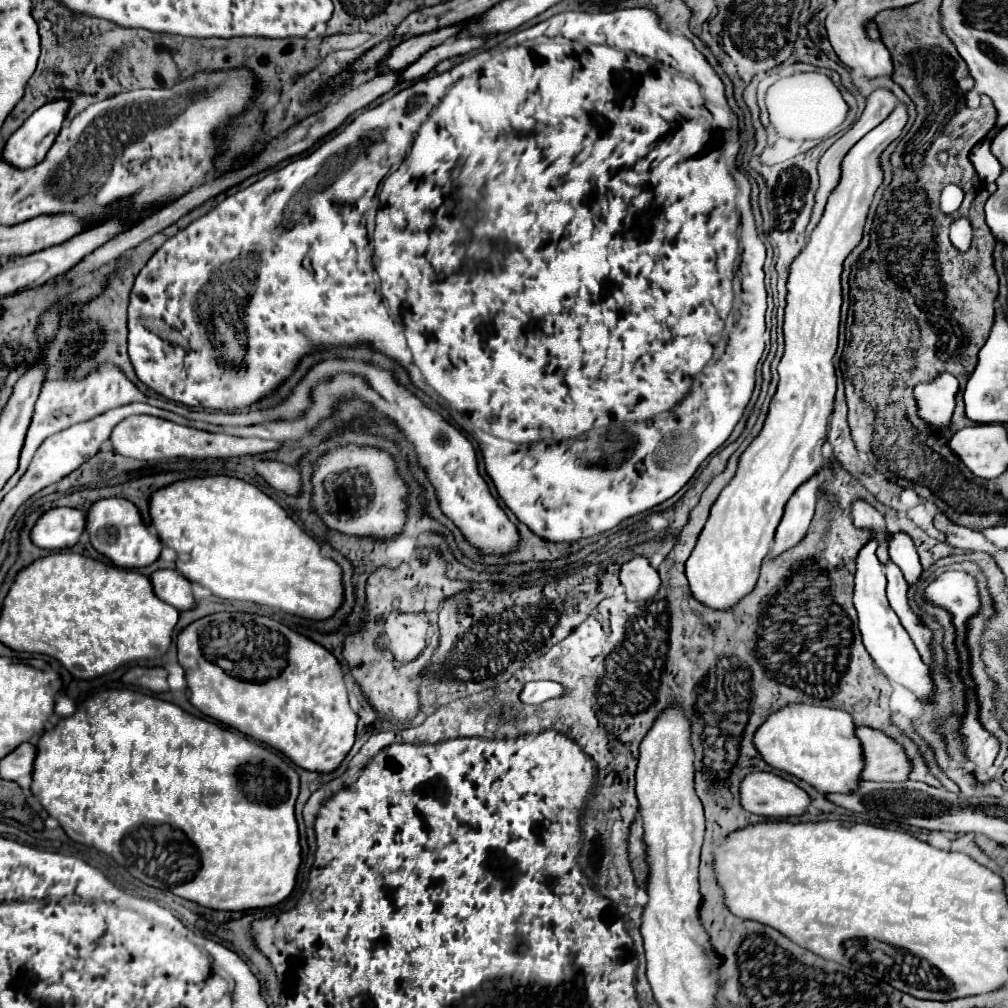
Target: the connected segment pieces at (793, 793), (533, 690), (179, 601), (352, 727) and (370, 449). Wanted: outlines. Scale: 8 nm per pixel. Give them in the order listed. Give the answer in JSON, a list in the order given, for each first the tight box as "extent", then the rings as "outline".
[{"extent":[740,772,810,818],"outline":[[[752,772],[740,782],[740,804],[756,816],[788,818],[804,814],[810,796],[772,772]]]},{"extent":[520,682,564,704],"outline":[[[526,682],[520,692],[520,700],[524,704],[542,704],[544,700],[558,698],[562,694],[564,686],[560,686],[558,682]]]},{"extent":[150,570,196,610],"outline":[[[156,570],[150,576],[150,582],[154,594],[160,600],[172,604],[176,610],[190,610],[196,606],[190,582],[184,576],[180,576],[178,570]]]},{"extent":[178,612,358,772],"outline":[[[216,612],[188,624],[178,634],[178,662],[184,668],[190,702],[206,716],[284,752],[296,766],[310,772],[332,772],[354,744],[358,714],[348,702],[340,662],[314,640],[282,622],[250,612]]]},{"extent":[312,444,410,540],"outline":[[[342,444],[332,450],[326,450],[318,456],[312,464],[312,506],[322,522],[340,534],[360,536],[360,538],[378,538],[390,540],[398,536],[406,522],[408,522],[408,496],[410,490],[406,482],[400,478],[394,456],[388,450],[380,450],[374,446],[356,446],[356,444]]]}]

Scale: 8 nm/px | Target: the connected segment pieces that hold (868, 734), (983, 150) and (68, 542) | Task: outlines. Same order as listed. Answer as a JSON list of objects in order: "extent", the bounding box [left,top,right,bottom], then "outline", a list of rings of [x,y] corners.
[{"extent":[854,726,910,782],"outline":[[[856,726],[854,734],[864,752],[864,770],[860,774],[862,780],[902,782],[908,778],[910,762],[892,738],[866,726]]]},{"extent":[970,138,1000,182],"outline":[[[984,138],[982,142],[978,142],[972,150],[970,150],[970,160],[972,160],[972,166],[976,168],[978,176],[984,180],[984,182],[994,182],[996,176],[1000,176],[1000,162],[998,158],[990,152],[990,140]]]},{"extent":[30,508,86,550],"outline":[[[50,508],[30,530],[30,540],[38,548],[66,550],[72,548],[84,532],[86,516],[76,508]]]}]

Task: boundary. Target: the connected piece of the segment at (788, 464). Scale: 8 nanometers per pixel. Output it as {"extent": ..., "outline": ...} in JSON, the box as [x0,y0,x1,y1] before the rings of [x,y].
{"extent":[686,104,908,610],"outline":[[[898,104],[884,122],[872,128],[864,138],[860,138],[850,148],[850,152],[842,162],[840,184],[830,194],[824,216],[814,228],[814,232],[810,234],[810,240],[804,252],[794,260],[790,268],[790,278],[786,284],[788,304],[784,310],[784,356],[778,364],[780,380],[778,380],[776,394],[770,402],[768,416],[764,420],[760,434],[740,454],[736,474],[730,480],[730,484],[720,492],[718,500],[712,504],[708,520],[686,562],[686,576],[690,582],[690,590],[694,598],[704,602],[706,606],[712,606],[718,610],[730,608],[754,588],[756,578],[760,574],[760,564],[770,550],[776,526],[784,514],[784,506],[788,498],[794,494],[796,486],[804,482],[804,478],[810,478],[812,474],[816,474],[816,470],[824,470],[828,464],[828,460],[822,454],[822,446],[826,440],[824,430],[828,426],[828,418],[832,414],[834,394],[836,394],[836,372],[834,372],[832,358],[836,354],[836,344],[838,344],[838,324],[840,324],[840,304],[842,304],[842,286],[840,286],[842,262],[850,254],[850,250],[858,246],[862,238],[866,214],[870,210],[870,202],[874,198],[874,192],[882,184],[882,170],[880,170],[878,156],[894,138],[900,136],[906,120],[908,120],[906,106]]]}

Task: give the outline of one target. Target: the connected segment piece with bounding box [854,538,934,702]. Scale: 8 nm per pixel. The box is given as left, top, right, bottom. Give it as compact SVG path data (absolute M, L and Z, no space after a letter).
M872 538L870 542L866 542L856 558L856 574L854 574L854 606L858 610L858 618L860 618L860 632L864 638L864 646L870 652L870 656L874 658L876 666L890 678L900 682L902 686L906 686L908 690L912 690L916 694L918 700L928 702L932 696L932 678L928 672L928 666L922 662L918 650L912 646L912 640L908 636L908 632L904 630L904 626L900 624L900 620L896 618L894 610L888 606L886 600L886 574L884 574L884 566L876 556L876 548L878 542L876 538Z

